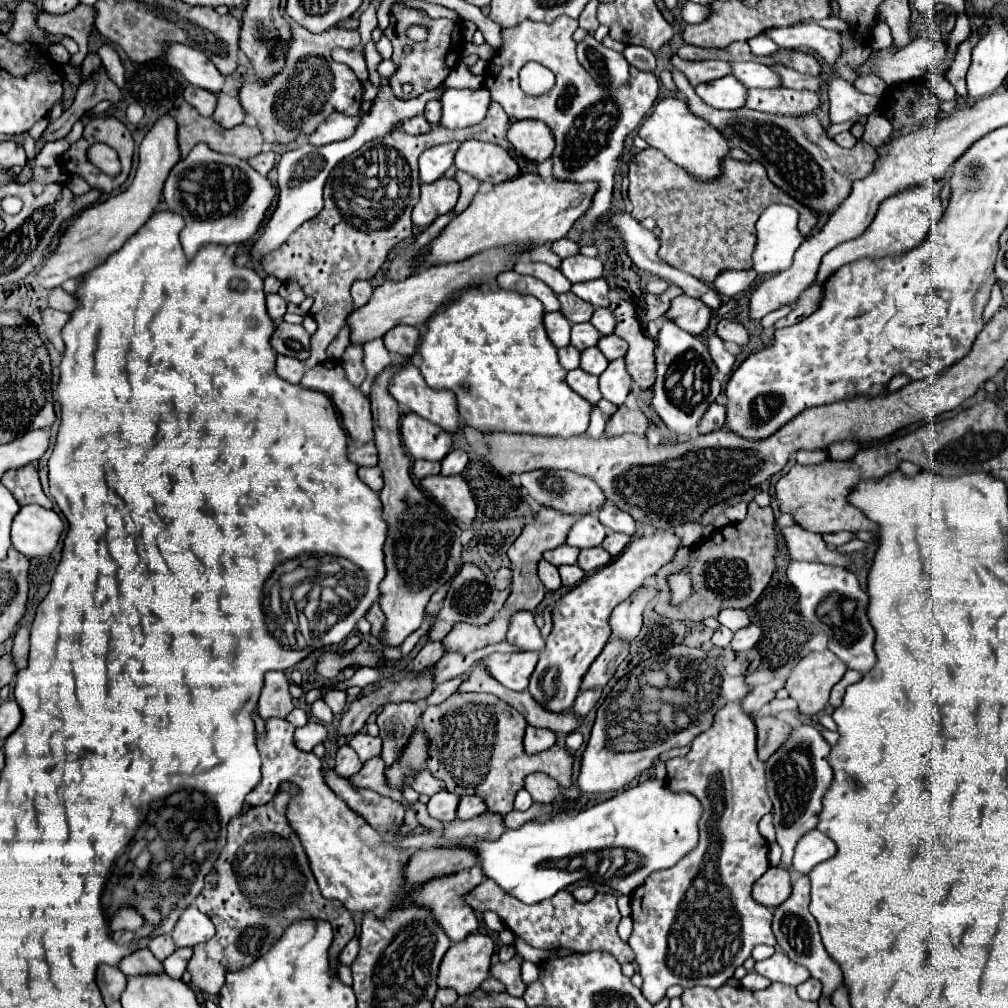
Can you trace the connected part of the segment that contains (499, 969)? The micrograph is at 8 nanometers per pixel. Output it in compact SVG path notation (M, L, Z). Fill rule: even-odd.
M514 955L508 963L496 963L490 967L490 975L502 981L506 985L506 993L514 997L522 997L524 987L526 987L520 977L520 965L522 965L522 957Z

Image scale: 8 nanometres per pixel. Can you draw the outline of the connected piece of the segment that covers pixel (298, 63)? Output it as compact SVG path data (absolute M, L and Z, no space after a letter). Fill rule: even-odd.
M292 27L294 43L286 47L286 65L274 81L260 87L258 81L244 81L240 89L240 103L248 115L252 115L258 127L274 131L280 145L290 145L298 133L310 135L318 123L330 113L340 111L344 115L356 115L362 105L362 83L348 65L334 63L330 53L334 47L352 49L360 43L356 31L342 31L332 27L324 33L310 33L302 27Z

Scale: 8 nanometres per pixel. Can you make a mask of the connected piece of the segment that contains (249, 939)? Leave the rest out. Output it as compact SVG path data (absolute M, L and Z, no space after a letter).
M288 785L280 787L270 803L250 807L244 815L236 815L230 821L228 845L222 849L214 869L206 875L202 893L196 897L196 907L216 925L216 935L204 945L196 945L194 957L188 963L192 985L204 993L216 995L228 971L252 965L294 921L314 917L332 923L332 967L336 967L340 951L356 933L352 913L342 903L324 899L318 891L300 839L286 821L286 805L292 793Z

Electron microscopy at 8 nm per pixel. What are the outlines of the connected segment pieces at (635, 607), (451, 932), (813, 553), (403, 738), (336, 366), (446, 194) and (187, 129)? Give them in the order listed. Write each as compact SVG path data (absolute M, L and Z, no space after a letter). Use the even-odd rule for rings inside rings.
M652 583L644 585L612 611L612 617L610 617L612 639L620 637L630 641L638 635L638 631L642 629L642 613L646 605L654 599L654 595L656 595L656 587Z
M472 867L472 869L460 871L456 875L440 877L440 879L434 879L434 881L426 883L422 889L412 891L410 899L414 899L414 903L418 903L418 905L422 903L424 907L428 907L436 915L438 923L444 927L450 941L458 943L458 941L466 939L470 933L474 933L478 929L478 919L476 919L472 907L464 901L464 895L470 893L478 883L482 883L482 879L484 879L484 873L480 871L480 867Z
M798 525L784 527L782 529L788 555L792 559L804 559L804 561L820 561L830 565L842 565L848 567L850 559L838 551L830 551L822 537L818 533L802 531Z
M398 703L398 705L386 705L376 719L380 727L380 739L382 739L382 759L390 767L394 759L402 753L402 747L410 741L410 735L418 729L418 717L422 713L420 703Z
M324 361L324 363L320 363L320 365L312 367L312 369L308 369L308 371L304 373L304 377L302 377L302 385L304 385L306 389L320 391L320 393L324 393L324 395L328 395L328 397L332 399L332 403L336 405L336 409L338 409L338 413L340 413L342 425L344 425L344 429L348 431L348 435L350 435L352 441L356 441L358 445L364 445L364 443L368 443L368 441L374 439L370 401L368 401L368 397L366 397L360 389L356 389L356 387L352 387L352 385L348 383L348 379L346 379L346 375L344 375L344 369L342 369L342 365L340 365L338 361Z
M438 179L434 183L424 183L420 193L420 201L412 209L412 221L418 227L428 227L436 217L450 213L458 201L460 187L456 179Z
M182 103L180 107L172 109L170 115L174 117L176 125L178 125L178 147L180 147L180 157L186 157L194 145L198 143L206 143L212 151L224 153L224 155L234 155L238 159L250 159L258 153L262 153L262 135L256 127L248 127L248 125L238 125L234 129L222 129L216 121L202 117L194 107L190 107L188 103Z

